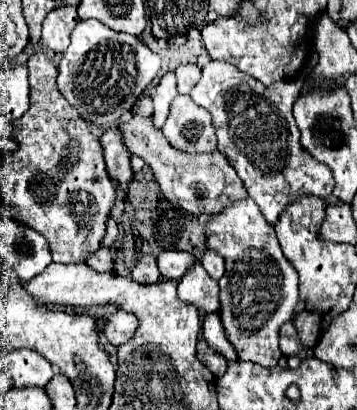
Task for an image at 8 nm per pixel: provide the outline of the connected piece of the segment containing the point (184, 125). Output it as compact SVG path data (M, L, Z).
M177 96L171 102L163 134L173 148L185 152L217 150L217 136L211 114L199 108L189 96Z

